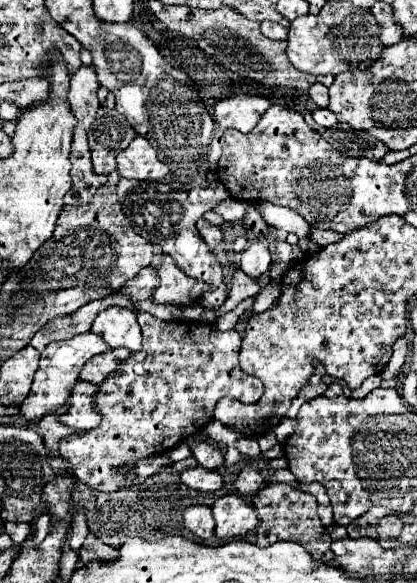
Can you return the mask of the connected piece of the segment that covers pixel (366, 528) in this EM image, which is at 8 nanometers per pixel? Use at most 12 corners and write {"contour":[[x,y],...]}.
{"contour":[[372,508],[348,526],[352,538],[378,538],[376,524],[388,512]]}

